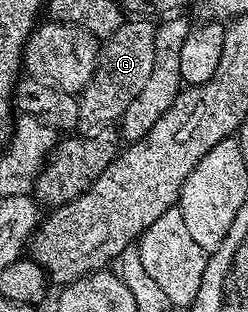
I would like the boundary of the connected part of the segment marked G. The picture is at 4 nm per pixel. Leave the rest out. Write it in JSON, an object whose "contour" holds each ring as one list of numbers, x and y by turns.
{"contour":[[126,19,112,36,101,42,92,79,88,79,78,97,78,125,83,130,113,126,124,115,128,103,140,95,156,59,155,28,155,22,150,19]]}

